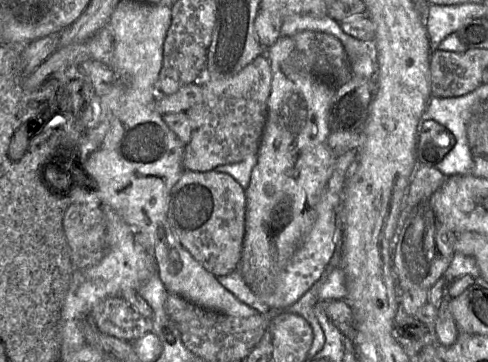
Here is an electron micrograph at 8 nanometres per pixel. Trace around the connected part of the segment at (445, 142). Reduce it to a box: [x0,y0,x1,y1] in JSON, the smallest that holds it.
[416,120,455,166]

